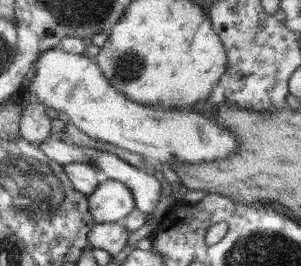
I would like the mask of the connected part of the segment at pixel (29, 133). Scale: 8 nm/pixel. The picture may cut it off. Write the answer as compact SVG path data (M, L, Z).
M34 98L22 112L20 135L29 143L41 145L43 140L51 136L51 117L47 115L47 105Z

